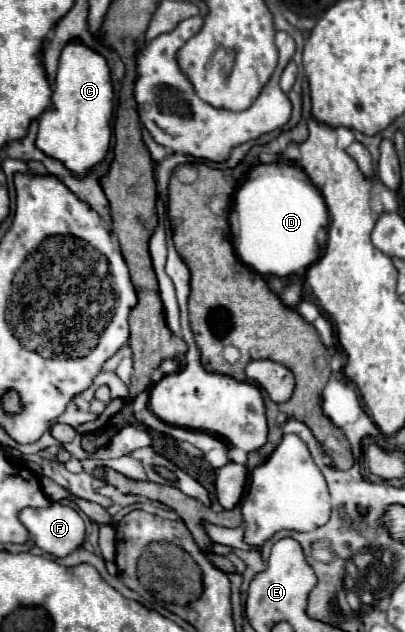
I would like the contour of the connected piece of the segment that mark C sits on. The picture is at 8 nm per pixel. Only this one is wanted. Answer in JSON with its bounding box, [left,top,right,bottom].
[37,40,113,176]

